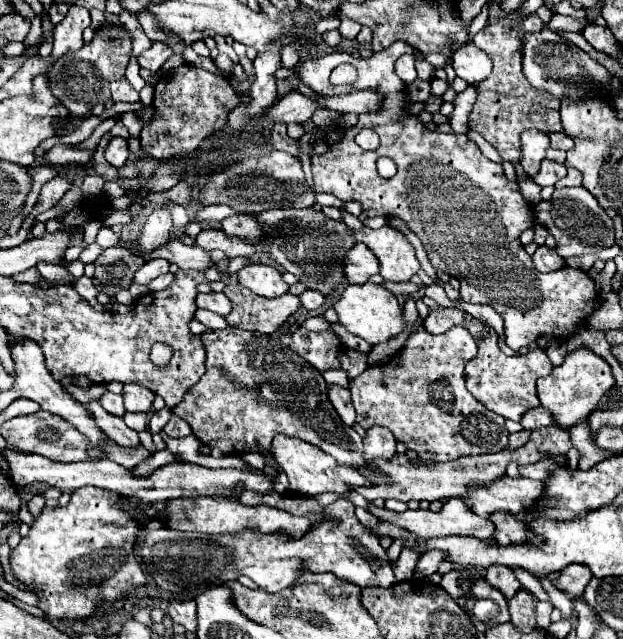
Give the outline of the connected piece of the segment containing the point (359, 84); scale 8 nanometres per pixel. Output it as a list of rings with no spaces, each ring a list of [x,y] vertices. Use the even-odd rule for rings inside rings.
[[[394,42],[390,48],[386,48],[386,50],[382,50],[382,52],[374,52],[372,58],[354,58],[354,56],[350,56],[350,54],[346,54],[346,52],[328,54],[328,56],[322,56],[322,58],[318,58],[318,60],[312,60],[312,72],[304,72],[304,76],[300,76],[300,80],[302,80],[306,86],[310,86],[314,92],[318,92],[318,94],[322,94],[322,96],[334,96],[334,94],[344,94],[344,92],[352,92],[352,90],[364,90],[364,88],[378,88],[378,94],[384,96],[382,110],[380,110],[380,112],[360,114],[358,126],[346,130],[344,138],[342,138],[338,144],[332,144],[332,150],[330,150],[328,154],[324,154],[324,156],[314,156],[314,158],[312,158],[312,178],[314,178],[312,190],[314,190],[314,192],[334,194],[334,196],[340,198],[342,202],[350,202],[350,200],[360,202],[362,210],[364,210],[370,218],[372,218],[372,216],[386,216],[386,218],[388,218],[388,216],[398,216],[400,220],[404,220],[404,222],[408,224],[408,228],[410,228],[414,234],[418,234],[418,238],[422,240],[422,244],[424,244],[424,248],[426,248],[426,252],[428,252],[428,258],[430,258],[432,266],[438,268],[438,270],[446,270],[450,276],[456,276],[456,278],[460,280],[460,296],[462,296],[462,300],[474,302],[474,304],[488,304],[488,306],[492,306],[492,308],[504,318],[504,322],[506,322],[506,344],[508,344],[514,352],[518,352],[520,348],[532,344],[538,336],[552,336],[552,338],[556,338],[556,340],[568,340],[568,338],[586,322],[586,318],[588,318],[588,316],[596,310],[596,306],[598,306],[598,294],[596,294],[594,280],[588,276],[588,272],[576,270],[576,268],[568,268],[568,266],[564,266],[564,268],[560,268],[560,270],[547,274],[538,272],[538,270],[534,268],[534,264],[532,264],[532,258],[526,254],[524,246],[520,244],[520,234],[522,234],[526,228],[532,228],[532,224],[534,224],[534,214],[532,214],[530,204],[522,198],[518,184],[506,180],[506,176],[504,176],[504,172],[502,172],[502,166],[490,162],[488,158],[484,158],[482,152],[478,150],[476,142],[470,140],[470,138],[466,138],[466,134],[454,134],[454,132],[452,132],[452,134],[442,134],[442,132],[436,132],[436,130],[434,130],[434,132],[428,132],[428,130],[418,122],[416,116],[406,116],[404,110],[406,110],[408,102],[406,102],[404,82],[396,76],[396,72],[394,72],[394,62],[396,62],[402,54],[414,54],[414,52],[416,52],[416,50],[414,50],[412,46],[408,46],[406,42]],[[346,62],[350,62],[352,66],[356,66],[356,70],[358,70],[358,80],[356,80],[354,84],[342,84],[342,86],[330,84],[330,72],[332,72],[338,64],[346,64]],[[362,128],[372,128],[372,130],[378,132],[378,136],[380,136],[380,148],[378,148],[378,150],[366,152],[366,150],[362,150],[362,148],[354,142],[354,136],[356,136]],[[380,156],[388,156],[388,158],[392,158],[392,160],[398,164],[398,172],[396,172],[396,176],[392,176],[390,180],[380,178],[378,172],[376,172],[376,160],[378,160]]]

